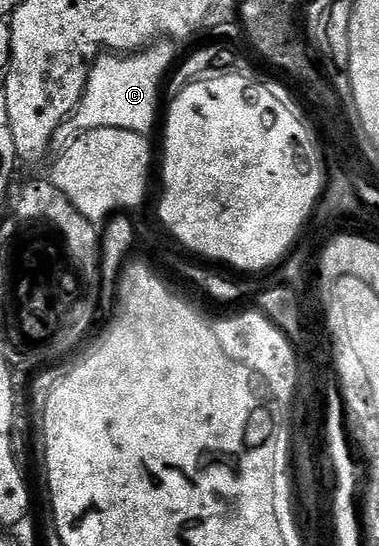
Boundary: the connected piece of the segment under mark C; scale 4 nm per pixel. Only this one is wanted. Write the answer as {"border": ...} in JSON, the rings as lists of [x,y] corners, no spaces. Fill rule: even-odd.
{"border":[[[152,44],[126,56],[107,52],[91,62],[87,90],[77,111],[83,128],[119,128],[138,134],[151,132],[155,126],[155,113],[159,110],[159,85],[162,82],[164,85],[172,69],[170,48],[159,45]]]}

